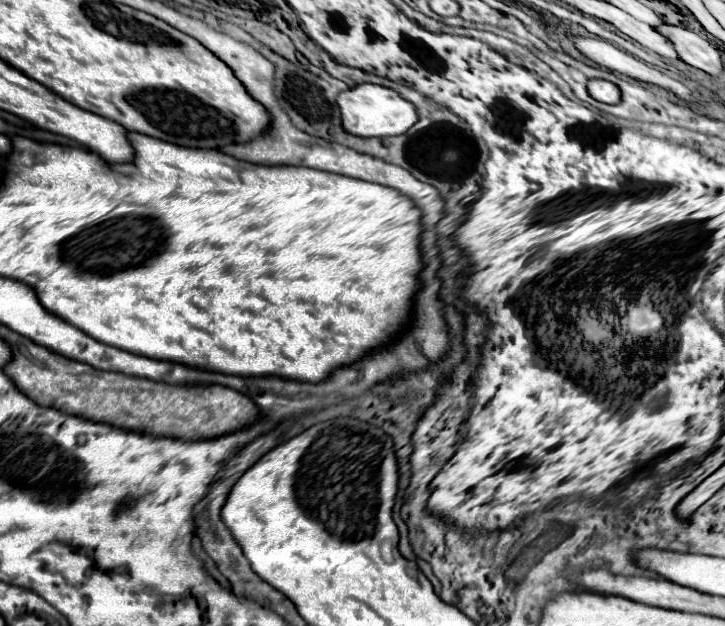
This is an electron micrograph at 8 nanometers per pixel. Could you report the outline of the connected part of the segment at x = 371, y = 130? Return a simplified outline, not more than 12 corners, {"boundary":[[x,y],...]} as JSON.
{"boundary":[[360,84],[338,96],[342,128],[362,138],[404,134],[414,106]]}

